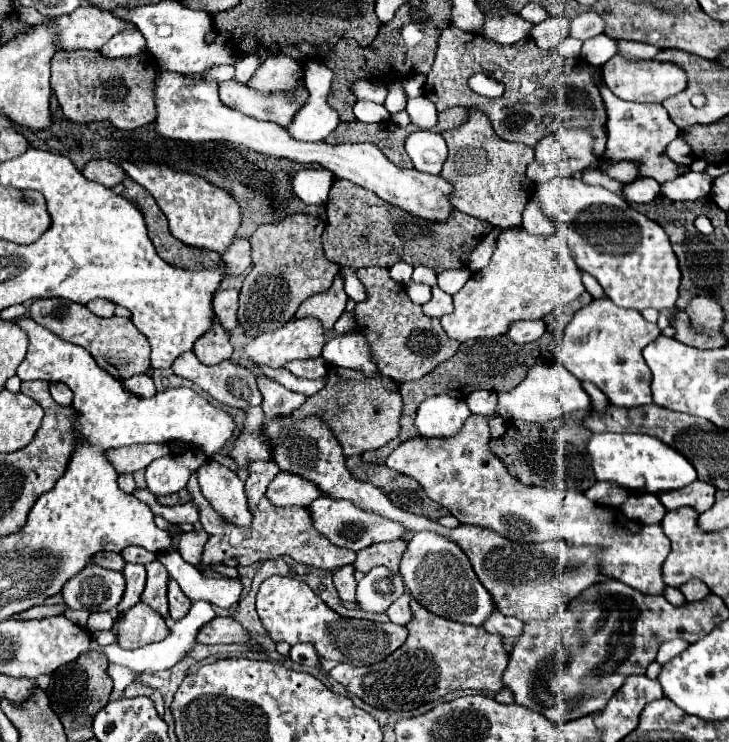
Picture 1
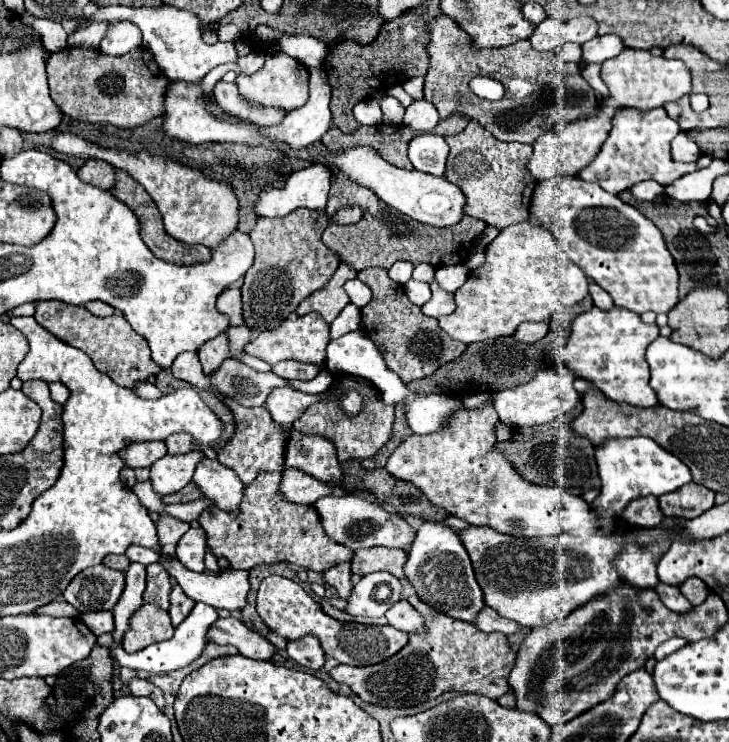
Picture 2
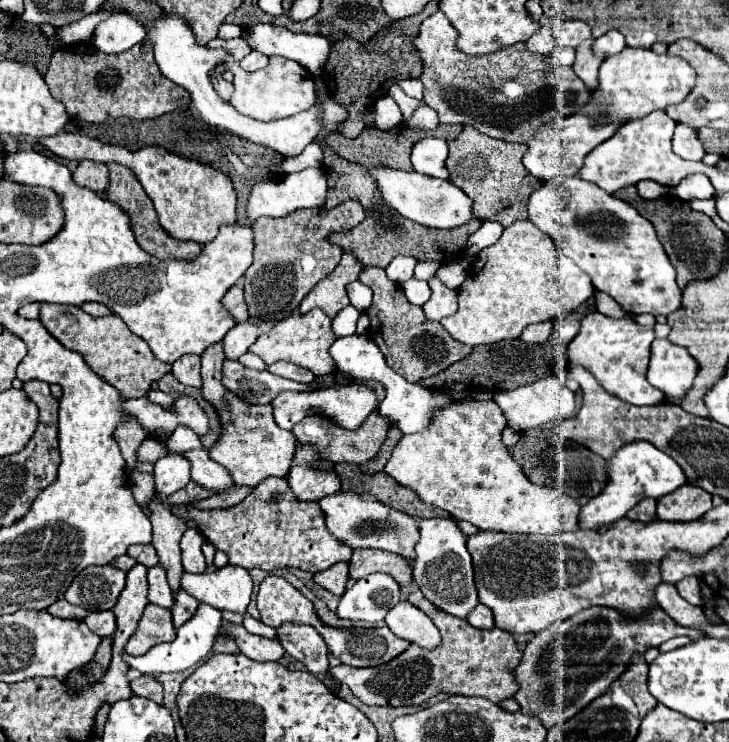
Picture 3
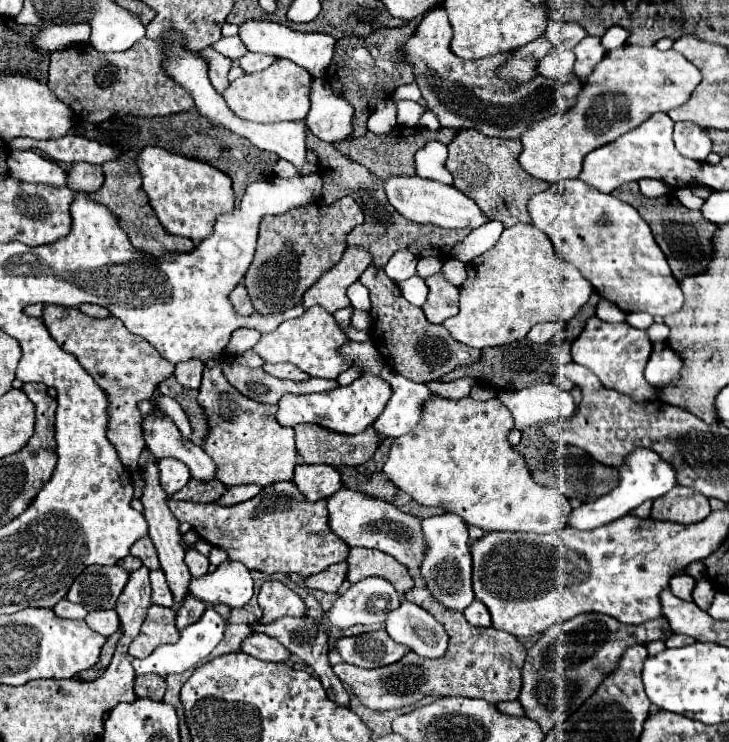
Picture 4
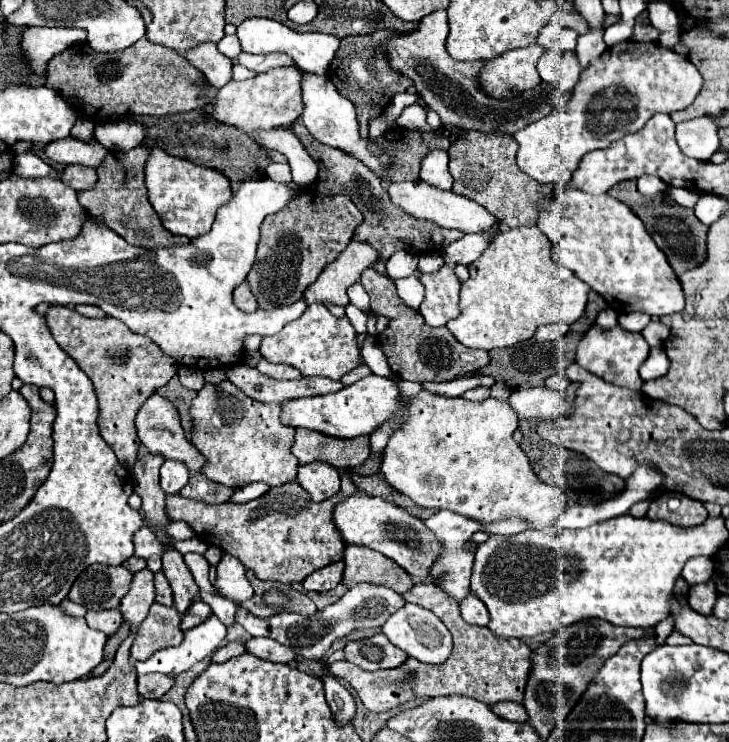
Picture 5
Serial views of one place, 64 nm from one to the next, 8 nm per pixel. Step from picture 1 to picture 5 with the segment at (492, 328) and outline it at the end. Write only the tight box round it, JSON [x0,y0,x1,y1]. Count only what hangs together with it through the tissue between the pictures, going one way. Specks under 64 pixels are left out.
[446,226,590,350]

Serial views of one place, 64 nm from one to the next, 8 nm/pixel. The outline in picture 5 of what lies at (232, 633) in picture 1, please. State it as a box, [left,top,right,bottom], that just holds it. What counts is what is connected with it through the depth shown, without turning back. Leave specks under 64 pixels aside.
[246,638,296,664]

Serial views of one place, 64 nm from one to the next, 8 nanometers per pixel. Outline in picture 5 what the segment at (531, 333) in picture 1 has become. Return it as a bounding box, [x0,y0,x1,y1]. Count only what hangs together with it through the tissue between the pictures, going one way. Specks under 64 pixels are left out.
[534,324,568,342]

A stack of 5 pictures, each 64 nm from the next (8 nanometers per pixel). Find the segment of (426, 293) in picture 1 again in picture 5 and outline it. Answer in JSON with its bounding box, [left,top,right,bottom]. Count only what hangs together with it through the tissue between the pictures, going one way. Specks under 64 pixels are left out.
[394,276,424,310]

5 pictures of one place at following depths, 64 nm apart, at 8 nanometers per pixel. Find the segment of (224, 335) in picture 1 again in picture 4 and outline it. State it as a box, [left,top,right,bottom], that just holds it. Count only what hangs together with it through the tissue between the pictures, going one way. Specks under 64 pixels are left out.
[198,358,298,486]

